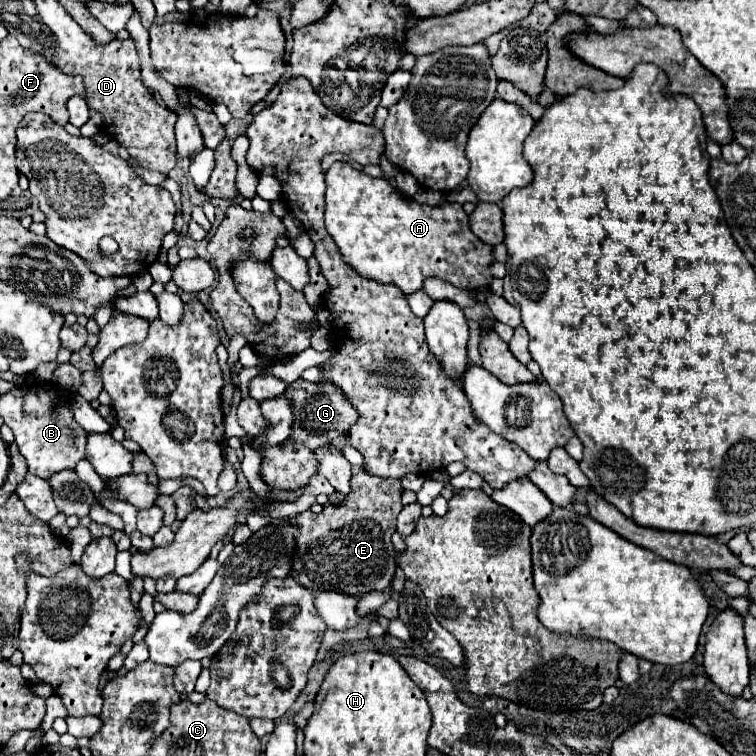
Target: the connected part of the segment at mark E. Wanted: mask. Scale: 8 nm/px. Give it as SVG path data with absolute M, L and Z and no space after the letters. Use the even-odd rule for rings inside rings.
M360 471L352 475L350 487L352 491L340 505L326 503L318 515L302 511L296 517L290 517L290 523L300 529L294 537L296 549L292 555L290 575L302 587L312 591L338 591L352 597L364 597L372 591L386 591L392 587L396 553L390 537L396 531L396 517L402 511L400 495L404 489L400 479L382 479Z

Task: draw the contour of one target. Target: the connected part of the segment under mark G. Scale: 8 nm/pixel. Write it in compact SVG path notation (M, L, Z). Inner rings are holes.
M296 379L294 383L288 385L284 395L290 397L290 401L294 405L294 417L296 417L290 439L306 441L306 445L310 445L310 449L318 449L324 443L338 443L340 439L344 439L350 425L358 419L358 413L354 413L352 405L332 387L334 385L322 387L322 385L304 381L304 379Z

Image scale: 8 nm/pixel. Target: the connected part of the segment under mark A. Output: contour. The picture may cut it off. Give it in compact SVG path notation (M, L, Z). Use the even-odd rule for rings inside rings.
M336 161L326 171L326 211L324 211L326 231L334 239L342 259L350 265L360 277L374 279L382 285L396 285L404 295L416 293L422 289L424 279L438 277L454 287L476 291L480 287L490 287L494 275L490 265L494 259L494 247L484 245L478 237L472 239L468 225L468 215L460 203L444 203L438 207L418 205L414 199L404 199L396 193L386 179L372 179L362 171L352 169L346 163Z

